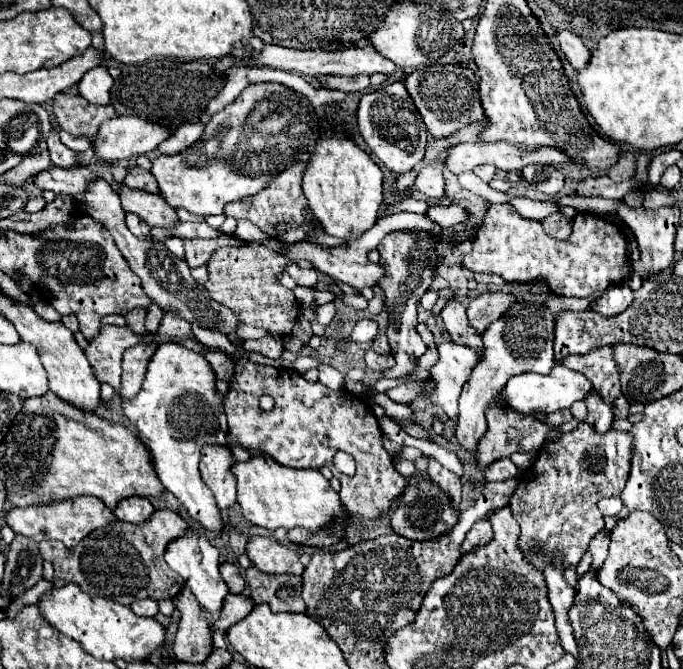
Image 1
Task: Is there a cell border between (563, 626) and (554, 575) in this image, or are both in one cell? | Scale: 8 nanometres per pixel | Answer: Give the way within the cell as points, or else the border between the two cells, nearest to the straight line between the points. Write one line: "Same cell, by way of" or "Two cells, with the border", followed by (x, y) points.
Same cell, by way of (557, 601)

